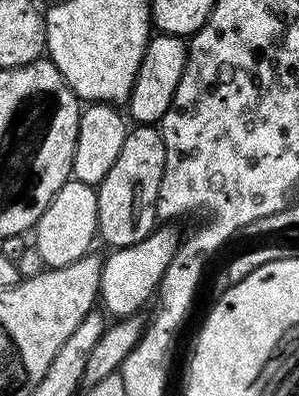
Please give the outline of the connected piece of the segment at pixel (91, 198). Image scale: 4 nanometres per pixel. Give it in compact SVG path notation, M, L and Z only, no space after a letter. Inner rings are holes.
M75 177L58 189L50 205L42 213L34 228L34 245L42 257L45 268L69 266L90 251L92 238L98 235L96 218L98 217L97 188L90 183L78 181Z

